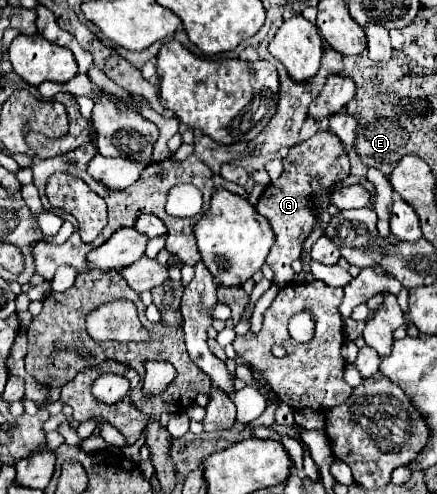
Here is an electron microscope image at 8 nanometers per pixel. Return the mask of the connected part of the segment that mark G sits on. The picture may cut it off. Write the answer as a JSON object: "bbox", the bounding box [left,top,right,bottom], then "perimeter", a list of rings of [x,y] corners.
{"bbox":[257,130,349,286],"perimeter":[[[325,130],[319,132],[315,136],[311,136],[309,140],[293,146],[287,154],[287,158],[283,160],[283,174],[279,176],[279,180],[271,182],[263,194],[261,200],[257,204],[257,212],[261,216],[265,216],[273,228],[275,234],[275,242],[269,250],[267,256],[267,264],[273,268],[275,272],[275,284],[277,286],[285,286],[287,282],[293,280],[293,270],[291,270],[291,262],[299,258],[301,254],[301,244],[305,242],[305,238],[311,234],[317,214],[309,208],[311,202],[311,178],[319,178],[321,188],[329,188],[335,180],[343,180],[349,176],[349,158],[347,152],[341,144],[341,140]]]}

